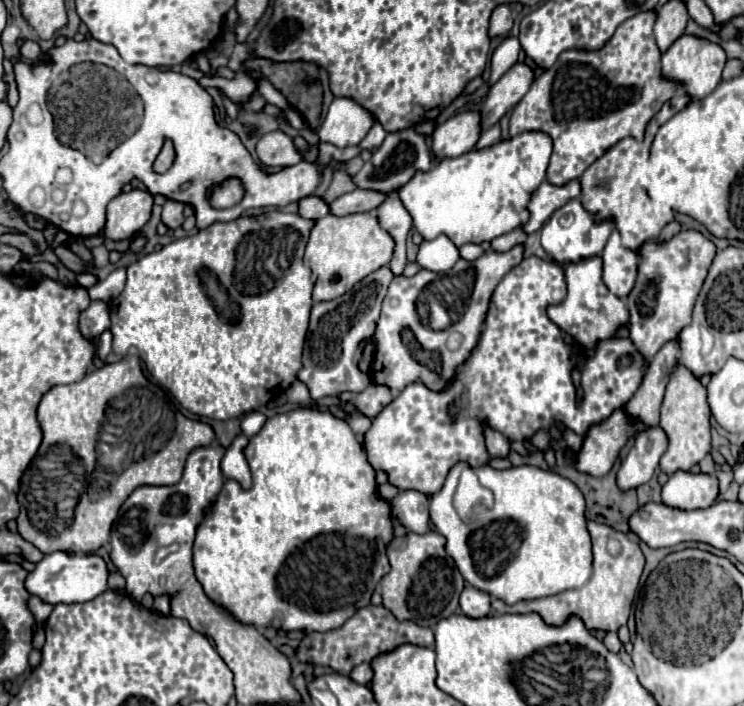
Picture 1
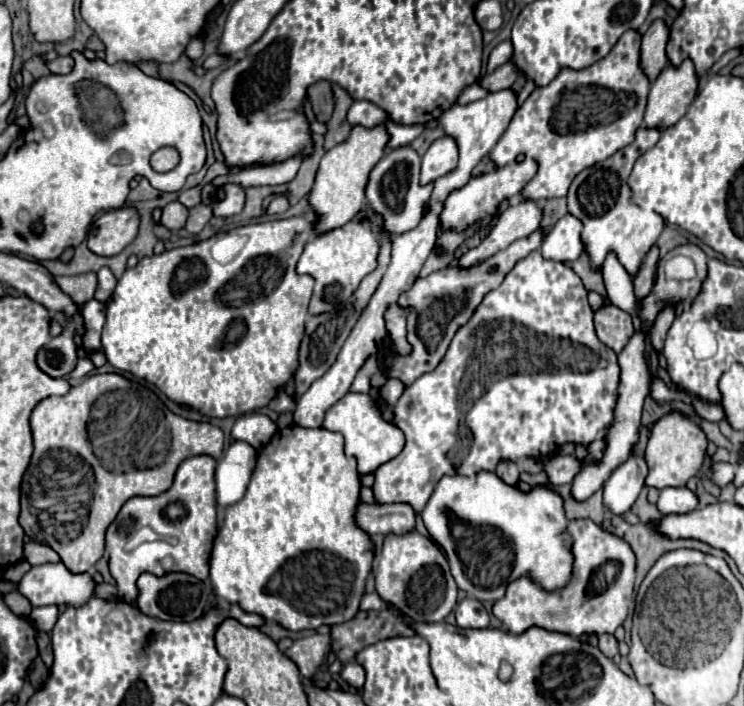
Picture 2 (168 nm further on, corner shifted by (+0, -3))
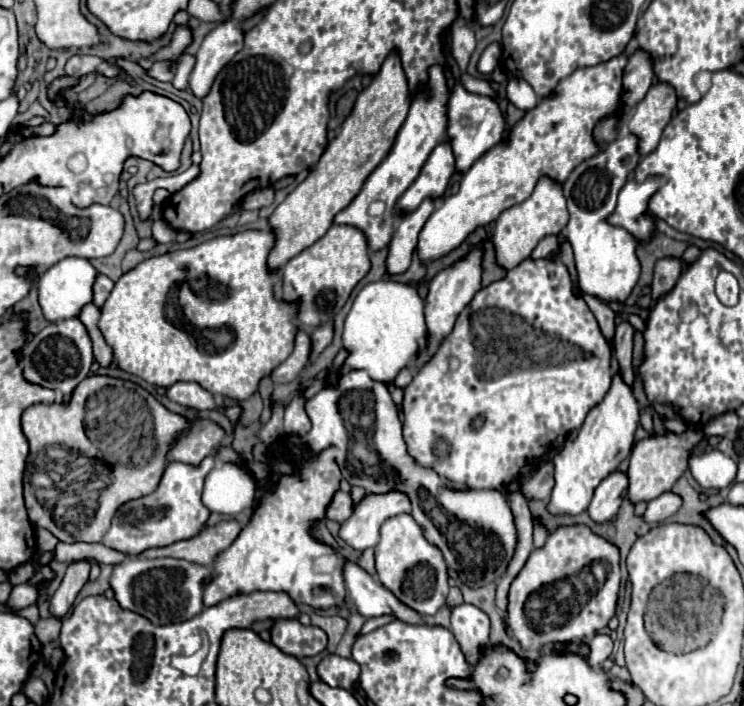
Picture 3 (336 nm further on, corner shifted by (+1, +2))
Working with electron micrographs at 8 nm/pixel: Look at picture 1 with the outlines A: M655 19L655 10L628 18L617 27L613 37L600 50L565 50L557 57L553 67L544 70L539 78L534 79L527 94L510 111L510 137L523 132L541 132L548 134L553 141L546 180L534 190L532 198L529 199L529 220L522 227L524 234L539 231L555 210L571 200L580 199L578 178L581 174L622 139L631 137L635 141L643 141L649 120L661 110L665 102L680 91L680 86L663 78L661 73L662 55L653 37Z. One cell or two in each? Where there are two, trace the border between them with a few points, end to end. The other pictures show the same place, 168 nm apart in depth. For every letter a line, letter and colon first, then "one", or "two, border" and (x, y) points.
A: two, border (546, 178), (554, 185), (563, 185), (572, 179), (577, 180)

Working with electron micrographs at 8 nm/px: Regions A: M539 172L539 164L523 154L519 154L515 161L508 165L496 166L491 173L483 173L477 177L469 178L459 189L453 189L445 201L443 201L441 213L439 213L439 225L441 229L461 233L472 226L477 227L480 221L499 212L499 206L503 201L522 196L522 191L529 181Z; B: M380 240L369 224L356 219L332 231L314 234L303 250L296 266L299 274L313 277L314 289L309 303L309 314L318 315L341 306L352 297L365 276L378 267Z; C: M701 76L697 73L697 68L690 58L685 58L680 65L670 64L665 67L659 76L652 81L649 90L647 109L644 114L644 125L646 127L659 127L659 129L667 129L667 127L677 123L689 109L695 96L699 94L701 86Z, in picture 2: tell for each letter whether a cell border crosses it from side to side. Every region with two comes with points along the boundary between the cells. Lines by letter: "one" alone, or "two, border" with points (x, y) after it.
A: one
B: one
C: one

